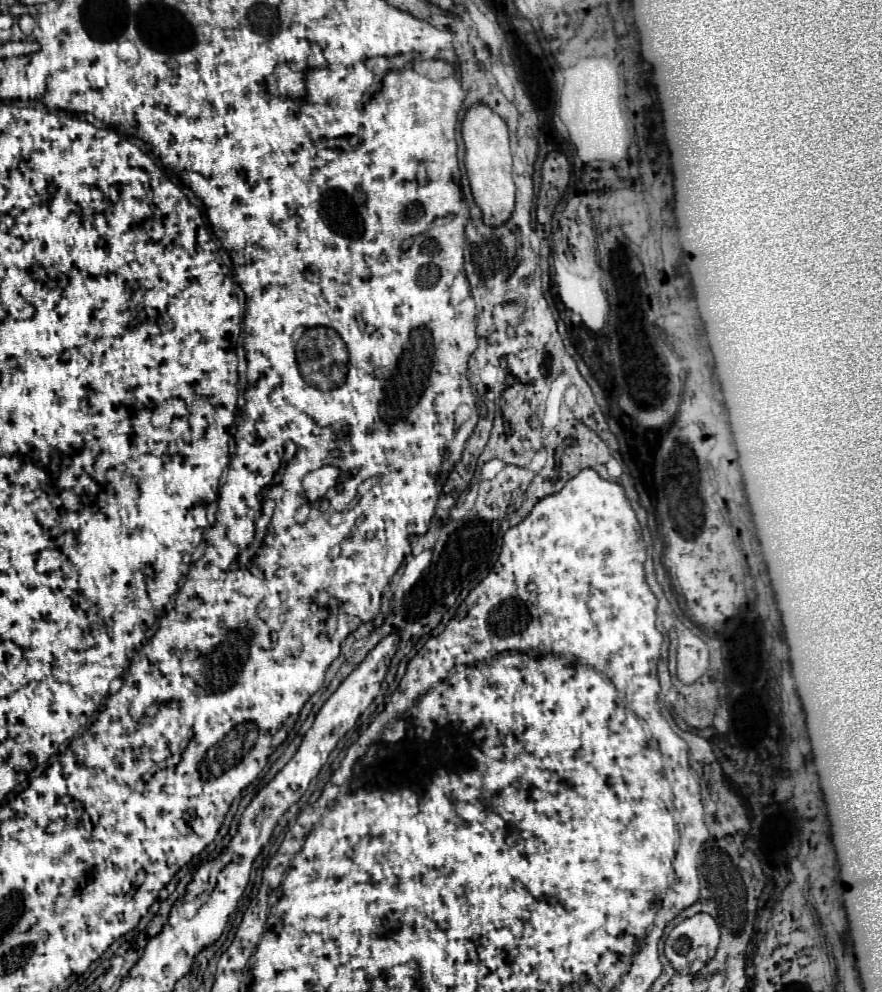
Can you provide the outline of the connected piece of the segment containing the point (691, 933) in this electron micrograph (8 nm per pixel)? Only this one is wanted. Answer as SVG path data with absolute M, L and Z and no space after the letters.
M707 913L683 919L665 941L665 955L681 975L701 971L717 953L719 927Z

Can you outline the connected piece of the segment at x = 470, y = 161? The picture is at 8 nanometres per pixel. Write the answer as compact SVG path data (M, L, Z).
M475 103L463 119L463 141L467 147L465 169L471 183L475 203L483 211L487 225L503 225L515 205L515 185L511 179L511 151L507 123L485 103Z

